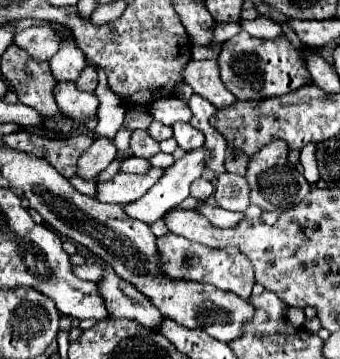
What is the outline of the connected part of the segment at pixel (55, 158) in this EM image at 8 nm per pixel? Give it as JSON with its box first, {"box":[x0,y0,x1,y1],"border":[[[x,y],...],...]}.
{"box":[45,135,93,177],"border":[[[69,135],[63,139],[49,139],[49,155],[45,157],[63,177],[77,177],[77,159],[93,143],[87,135]]]}

